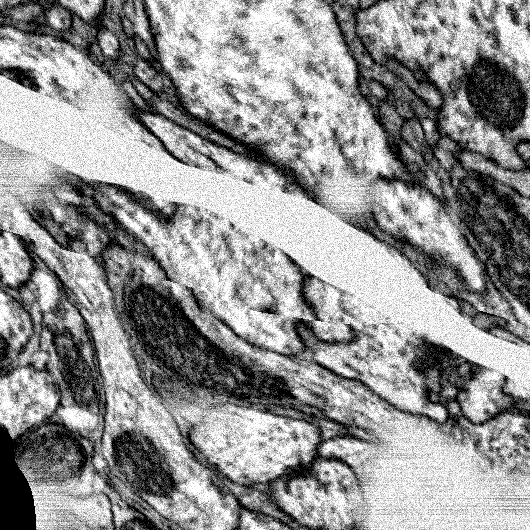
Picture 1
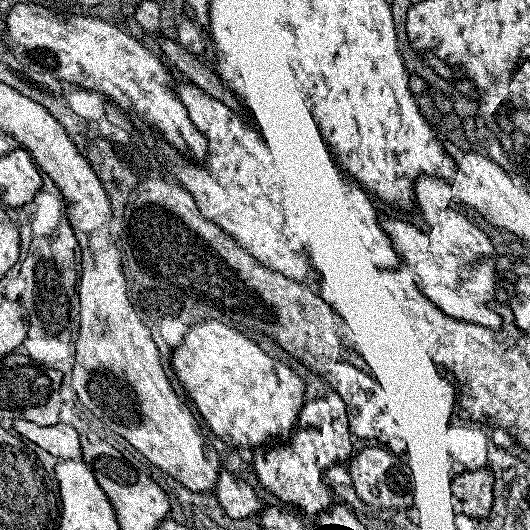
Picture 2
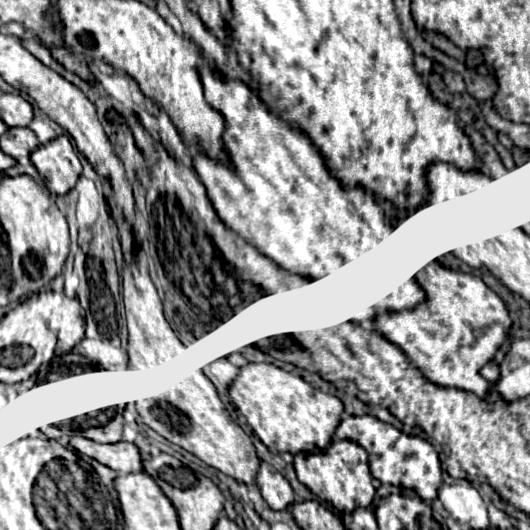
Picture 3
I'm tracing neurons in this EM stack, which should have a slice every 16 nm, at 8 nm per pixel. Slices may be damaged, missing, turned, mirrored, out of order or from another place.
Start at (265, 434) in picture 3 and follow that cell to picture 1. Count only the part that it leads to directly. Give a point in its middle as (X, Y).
(257, 446)

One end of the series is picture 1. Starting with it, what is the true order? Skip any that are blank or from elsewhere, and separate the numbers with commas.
1, 2, 3

